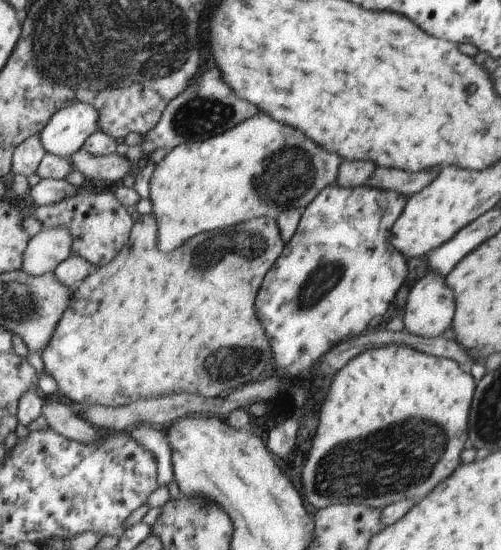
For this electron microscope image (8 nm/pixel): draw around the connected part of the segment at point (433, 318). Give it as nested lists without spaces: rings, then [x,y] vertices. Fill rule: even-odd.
[[[431,272],[431,274],[423,276],[408,294],[403,323],[405,330],[413,335],[436,338],[442,336],[443,332],[451,327],[455,312],[456,301],[453,292],[447,287],[443,276]]]

